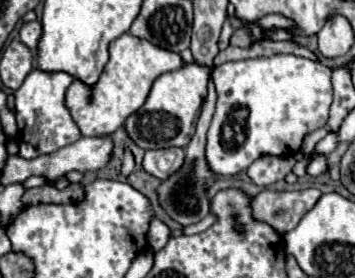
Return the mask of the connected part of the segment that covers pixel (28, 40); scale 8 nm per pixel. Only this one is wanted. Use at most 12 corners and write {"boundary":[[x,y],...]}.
{"boundary":[[37,20],[23,24],[19,38],[35,52],[41,40]]}

